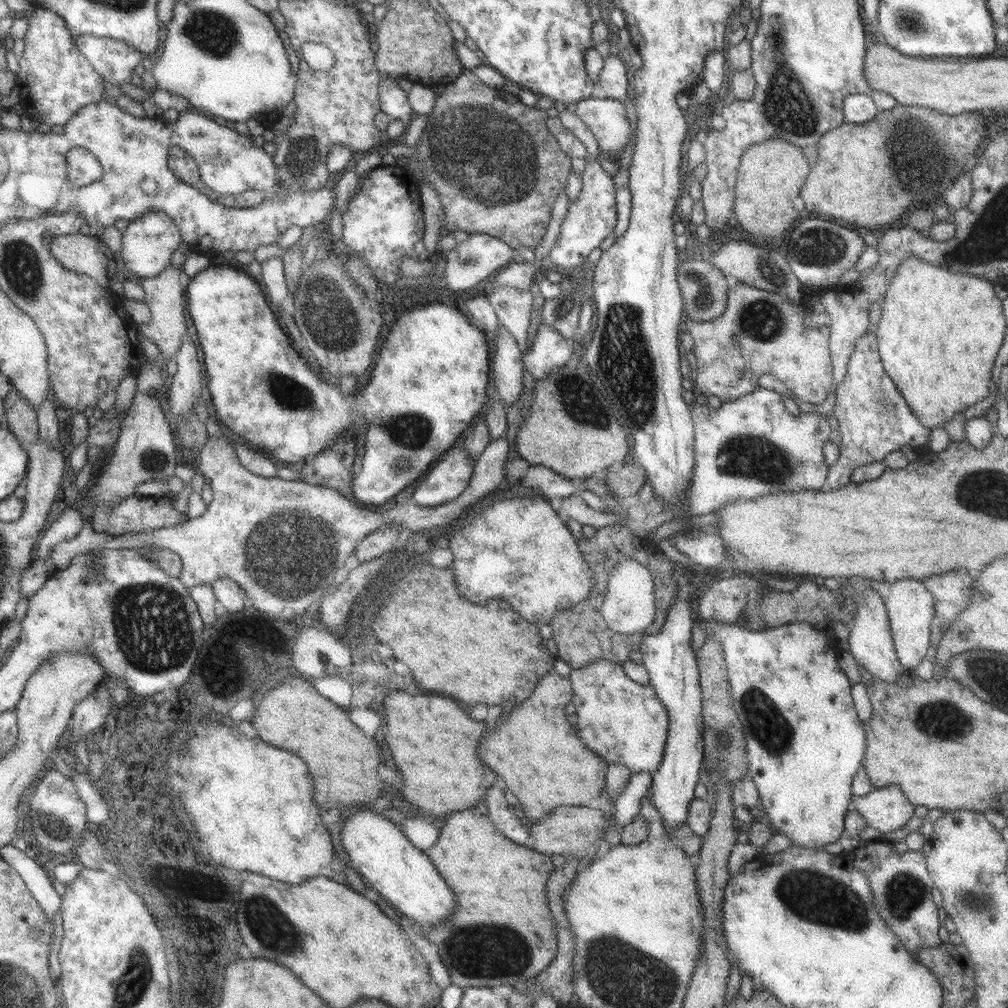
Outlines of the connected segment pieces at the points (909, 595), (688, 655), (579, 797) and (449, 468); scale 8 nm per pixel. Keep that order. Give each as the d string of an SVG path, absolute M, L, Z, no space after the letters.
M912 579L895 580L891 583L889 595L884 598L888 624L894 651L905 673L918 667L929 648L931 618L934 616L933 597L925 589L923 582Z
M676 567L677 594L669 608L663 626L657 634L646 634L641 640L639 652L642 666L647 669L651 688L668 714L668 729L663 756L649 788L649 797L664 822L666 833L670 828L685 825L689 803L695 798L694 788L699 782L699 766L703 760L701 691L696 651L691 648L691 632L694 625L691 618L689 584L685 570Z
M552 668L537 681L531 696L513 707L507 720L503 724L499 722L495 732L479 742L479 758L501 778L502 787L512 792L531 820L545 820L558 806L586 806L589 800L598 800L604 788L606 762L578 739L576 729L566 720L563 707L571 695L568 677L563 678Z
M449 448L444 458L415 488L411 502L417 506L434 507L457 498L467 486L474 462L463 449Z

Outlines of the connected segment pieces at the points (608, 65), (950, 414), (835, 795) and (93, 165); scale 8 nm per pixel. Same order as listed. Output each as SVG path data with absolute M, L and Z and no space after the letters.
M610 55L603 61L598 79L596 81L605 97L620 101L627 95L627 76L625 66L620 56Z
M910 254L902 259L898 270L894 270L893 278L887 285L886 293L880 301L881 316L878 323L871 330L876 336L878 355L887 377L893 381L897 390L901 393L907 406L915 415L915 418L926 428L942 428L942 424L951 420L958 412L963 411L975 402L979 402L986 396L989 396L989 381L991 377L991 368L993 368L996 354L1004 339L1006 331L1005 317L1001 308L1001 301L993 291L993 285L983 278L977 278L970 274L953 274L949 270L943 270L939 266L933 266L927 262L923 262Z
M793 621L783 624L781 627L765 629L763 631L747 631L736 626L736 624L717 624L715 635L717 644L721 645L724 654L724 663L727 669L730 684L730 696L734 701L738 719L743 727L744 743L748 758L748 775L756 786L761 804L764 806L766 818L764 819L773 830L781 833L791 840L793 846L803 848L823 849L830 843L839 840L839 834L844 829L844 816L847 814L849 800L852 800L852 778L856 770L862 765L862 758L866 751L866 738L863 722L859 720L851 698L851 685L845 673L837 665L835 658L835 642L829 640L823 631L811 628L805 621Z
M84 147L72 149L67 157L70 181L76 187L99 183L104 177L104 168L95 154Z

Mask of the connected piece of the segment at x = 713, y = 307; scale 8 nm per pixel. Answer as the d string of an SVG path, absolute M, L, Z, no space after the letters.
M699 260L679 262L676 270L676 281L683 299L683 310L692 321L710 321L724 311L728 291L725 275L710 262Z

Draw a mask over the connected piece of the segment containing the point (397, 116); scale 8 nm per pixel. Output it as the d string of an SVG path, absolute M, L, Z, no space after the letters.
M380 77L378 102L380 103L380 111L387 114L387 117L395 121L407 119L413 116L411 107L407 101L407 94L399 87L398 81L394 78Z

